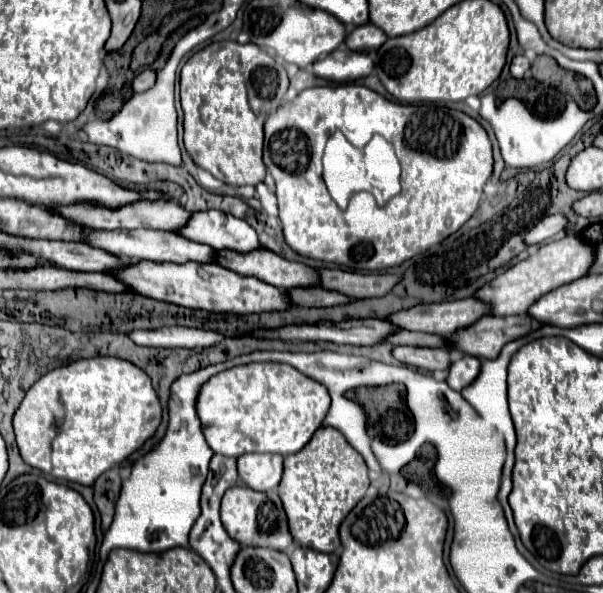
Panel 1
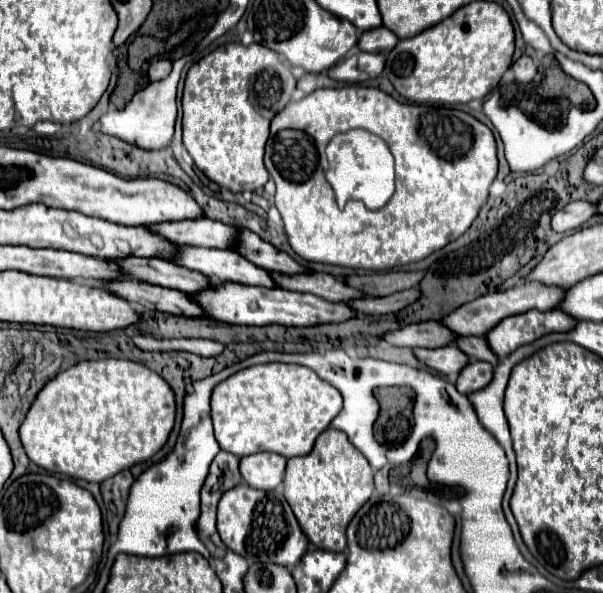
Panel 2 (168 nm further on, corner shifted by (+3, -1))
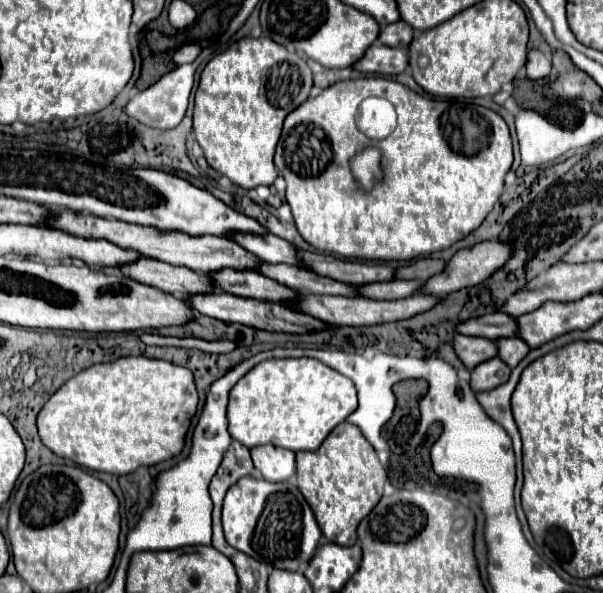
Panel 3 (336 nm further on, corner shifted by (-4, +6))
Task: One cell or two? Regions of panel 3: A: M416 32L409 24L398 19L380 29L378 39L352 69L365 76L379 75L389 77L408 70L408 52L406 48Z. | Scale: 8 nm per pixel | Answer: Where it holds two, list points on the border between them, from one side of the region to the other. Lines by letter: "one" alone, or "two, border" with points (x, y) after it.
A: two, border (376, 42), (384, 45), (400, 46), (405, 50)

